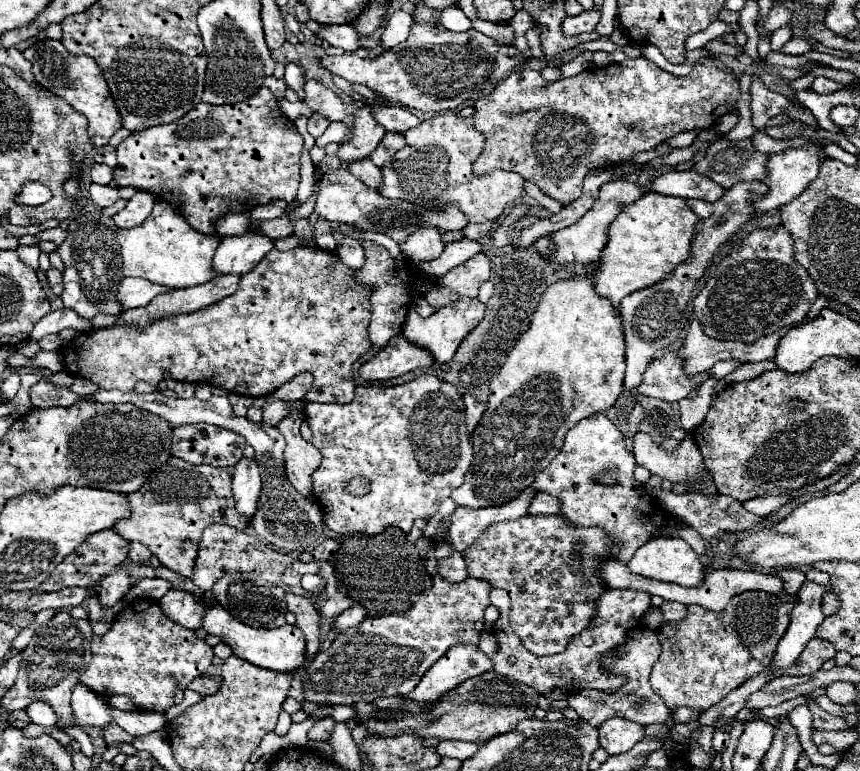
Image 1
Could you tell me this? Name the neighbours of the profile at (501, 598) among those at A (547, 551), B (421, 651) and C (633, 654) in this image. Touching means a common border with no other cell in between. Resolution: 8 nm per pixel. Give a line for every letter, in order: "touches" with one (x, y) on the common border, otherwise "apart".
A: touches (523, 643)
B: touches (489, 596)
C: touches (606, 671)

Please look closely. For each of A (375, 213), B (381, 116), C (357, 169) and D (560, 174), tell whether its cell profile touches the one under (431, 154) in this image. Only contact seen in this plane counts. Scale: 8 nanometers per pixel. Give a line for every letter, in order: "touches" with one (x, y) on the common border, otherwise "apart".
A: touches (425, 206)
B: touches (412, 128)
C: touches (382, 180)
D: touches (481, 151)

